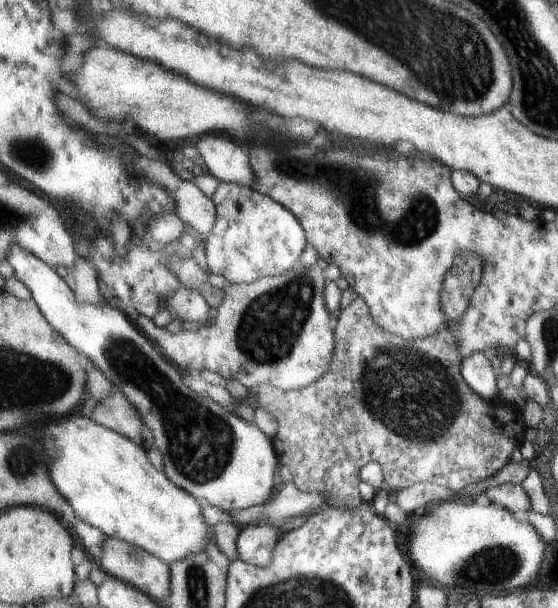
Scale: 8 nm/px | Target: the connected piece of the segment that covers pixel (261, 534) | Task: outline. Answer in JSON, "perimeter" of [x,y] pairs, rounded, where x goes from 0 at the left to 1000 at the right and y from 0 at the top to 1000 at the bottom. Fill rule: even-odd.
{"perimeter":[[[450,860],[430,867],[423,887],[428,921],[459,933],[477,933],[487,919],[487,905],[505,878],[478,860]]]}

